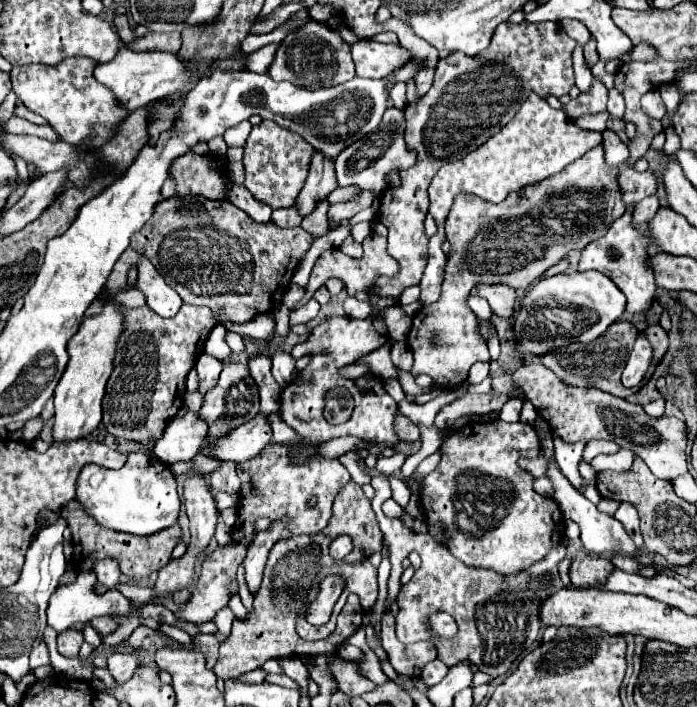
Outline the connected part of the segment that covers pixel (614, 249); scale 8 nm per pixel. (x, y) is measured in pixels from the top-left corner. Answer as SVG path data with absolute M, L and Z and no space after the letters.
M634 204L628 206L624 216L620 216L610 226L606 236L602 236L600 240L594 240L592 244L588 244L582 250L578 270L580 272L598 270L598 272L606 274L626 296L626 312L636 314L636 312L646 312L650 308L650 304L656 296L656 282L654 282L652 270L648 266L648 246L652 240L632 226L632 212L634 212Z

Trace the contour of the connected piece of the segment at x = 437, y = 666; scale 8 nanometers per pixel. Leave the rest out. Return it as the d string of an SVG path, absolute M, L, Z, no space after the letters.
M436 658L424 666L424 670L420 672L420 678L426 686L434 686L446 676L446 672L448 672L448 666Z

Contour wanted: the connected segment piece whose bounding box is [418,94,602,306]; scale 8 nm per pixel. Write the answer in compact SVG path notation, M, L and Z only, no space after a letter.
M530 94L530 98L522 104L518 114L508 122L496 136L492 136L484 146L470 152L466 158L444 164L436 176L432 178L432 184L428 188L430 192L430 214L436 218L438 232L430 238L430 258L428 266L424 270L424 276L420 280L420 304L428 306L434 304L440 298L440 286L444 280L444 266L446 266L446 254L442 252L440 244L446 238L444 236L444 222L448 216L448 210L454 202L454 196L460 192L470 192L480 196L486 202L498 204L502 202L510 192L520 190L524 186L534 184L534 180L544 180L556 172L562 172L568 164L582 158L590 148L598 146L602 142L600 132L584 130L572 124L568 116L564 116L562 110L554 110L538 98L536 94Z

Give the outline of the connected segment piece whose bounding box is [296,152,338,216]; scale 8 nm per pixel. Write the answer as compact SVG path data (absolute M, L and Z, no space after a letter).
M314 152L312 156L312 164L310 164L310 172L306 178L304 188L298 194L296 200L296 210L300 216L308 216L316 204L324 198L328 198L328 194L336 188L336 174L334 174L334 164L330 158L326 158L320 152Z

